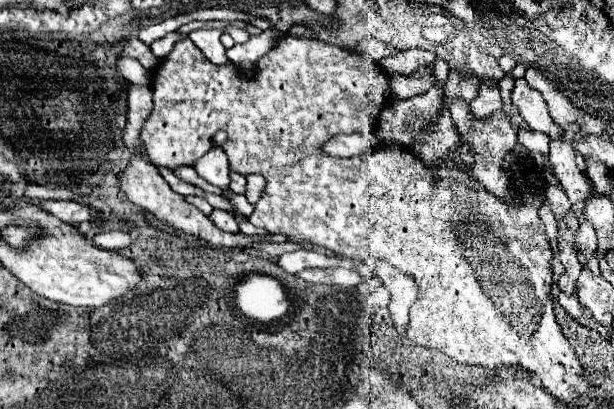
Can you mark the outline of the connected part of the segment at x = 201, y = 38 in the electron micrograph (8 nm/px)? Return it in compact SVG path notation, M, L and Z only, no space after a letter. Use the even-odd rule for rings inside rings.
M194 30L190 32L190 40L194 42L194 46L214 64L226 64L226 48L222 46L222 42L218 40L222 36L222 30Z

